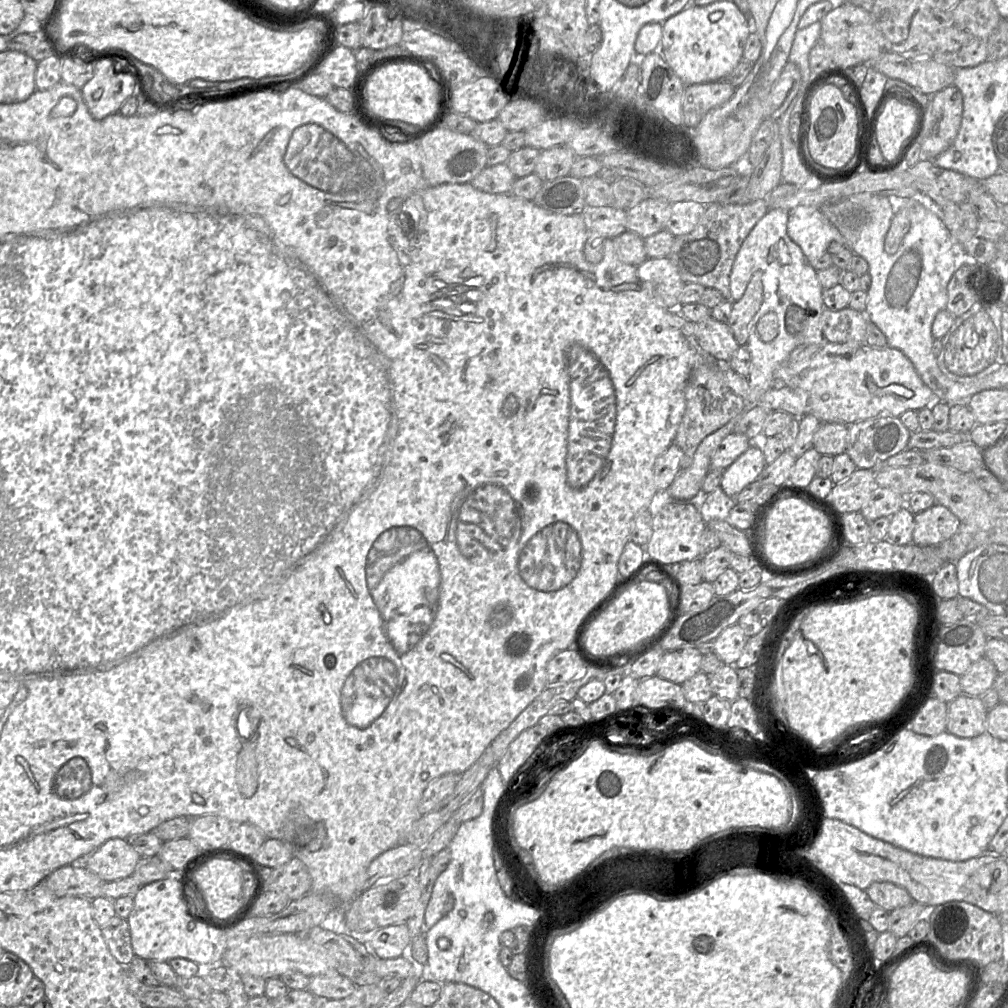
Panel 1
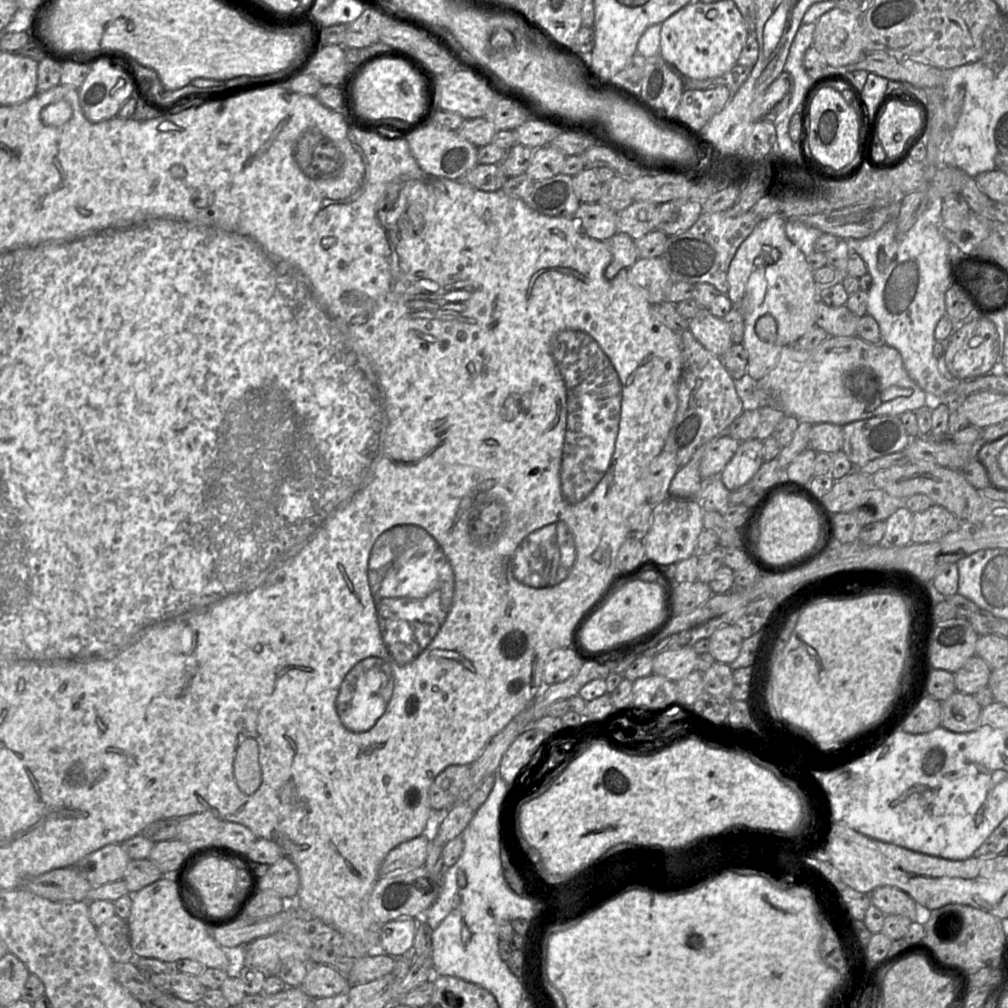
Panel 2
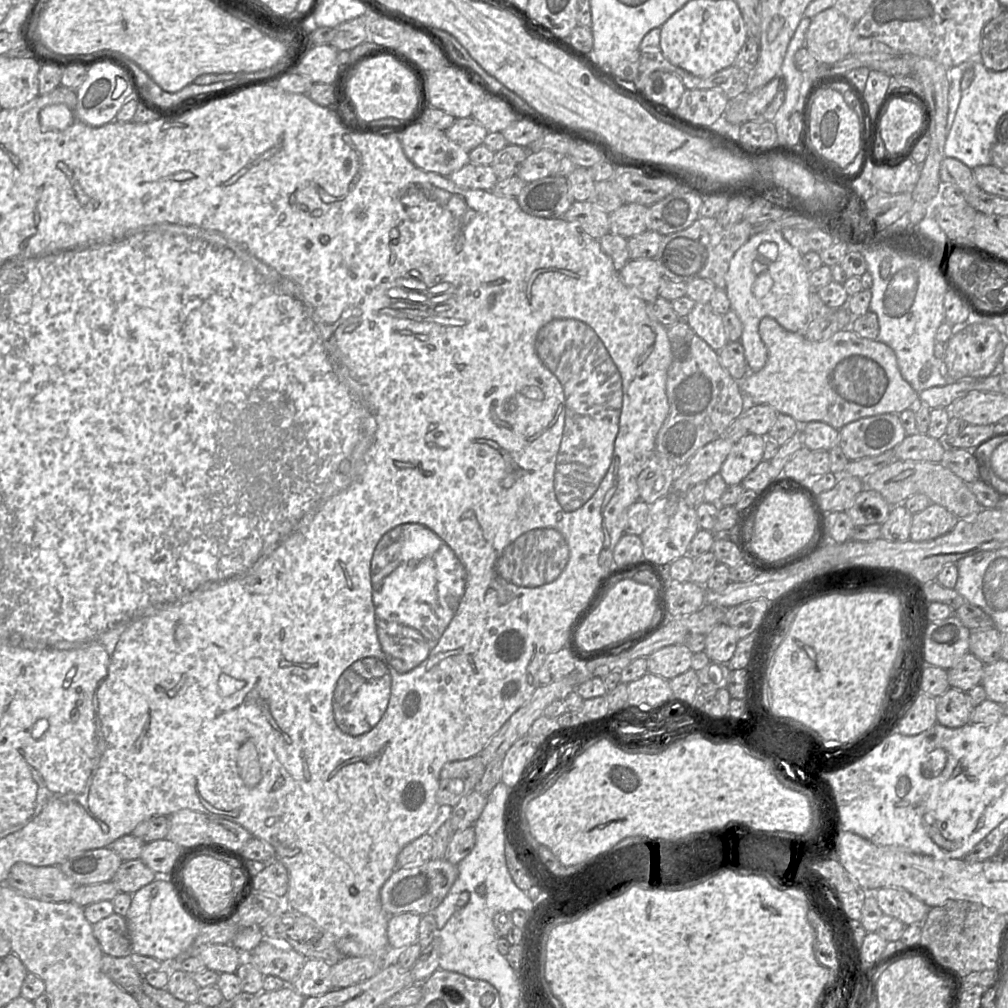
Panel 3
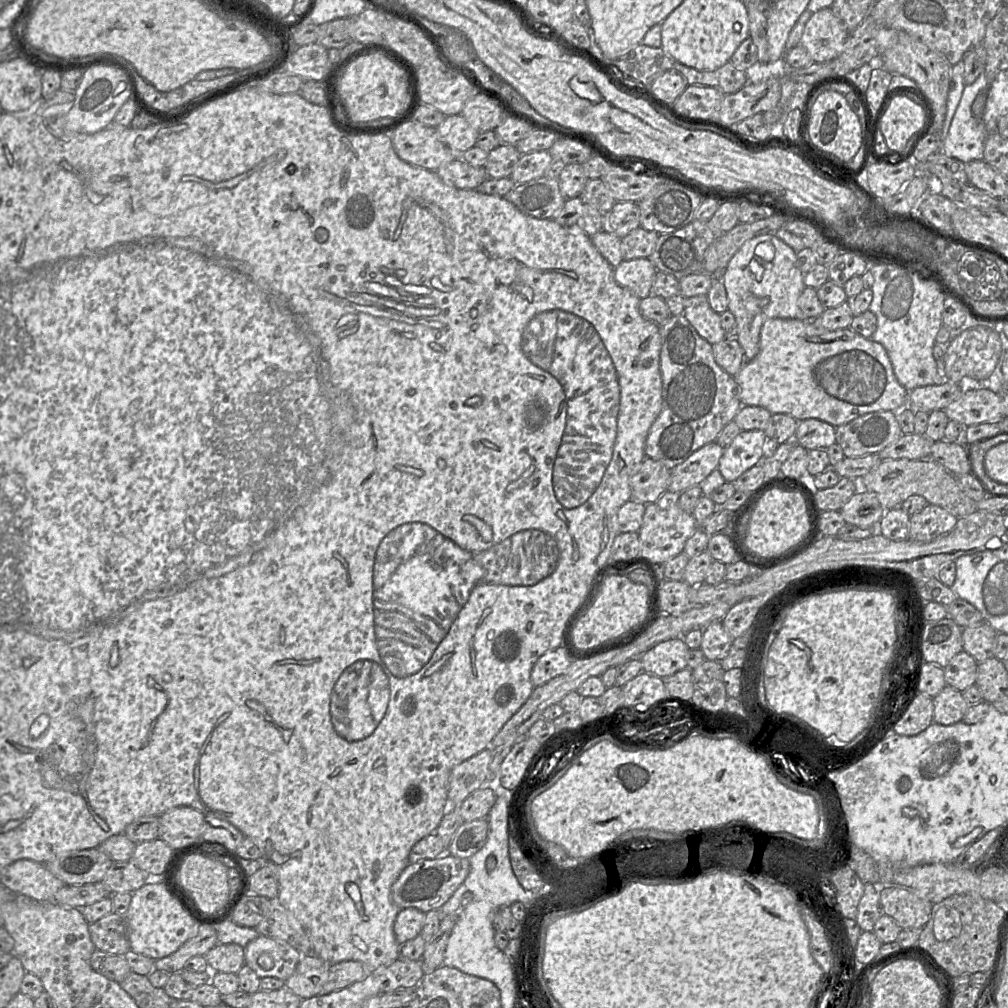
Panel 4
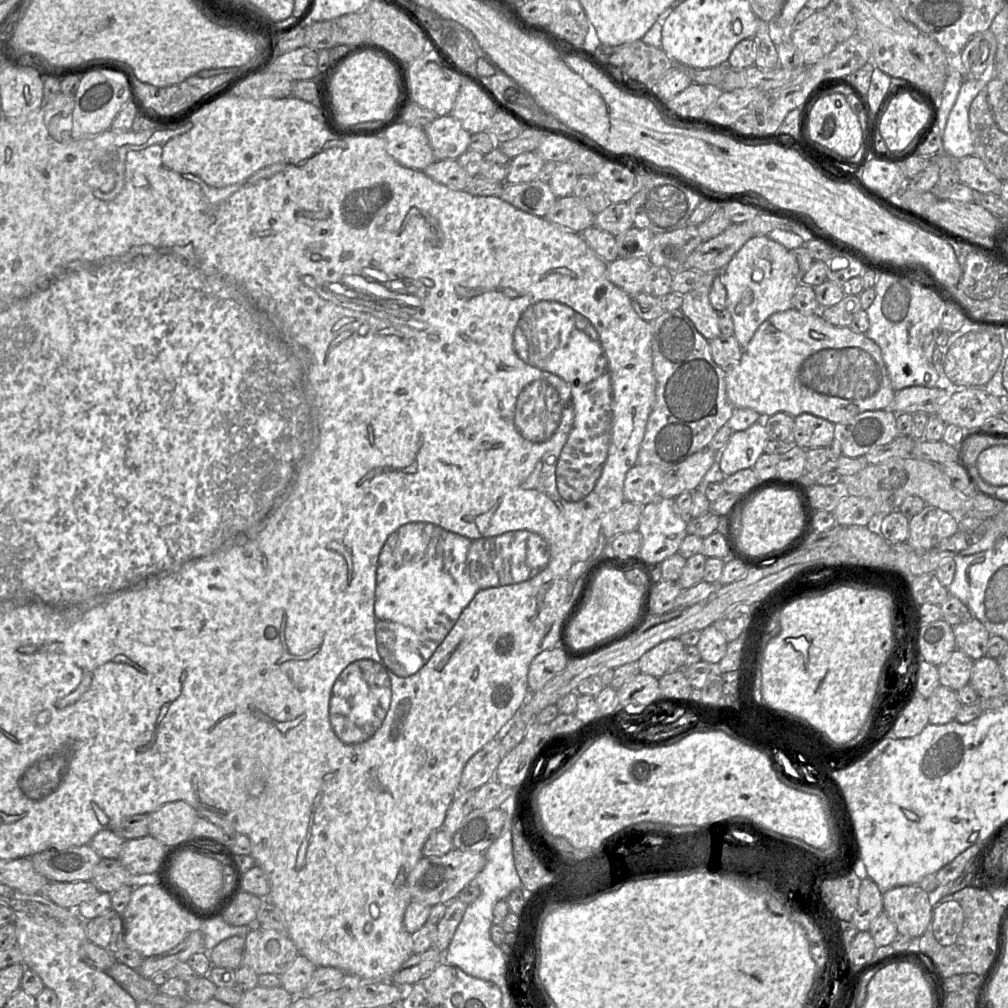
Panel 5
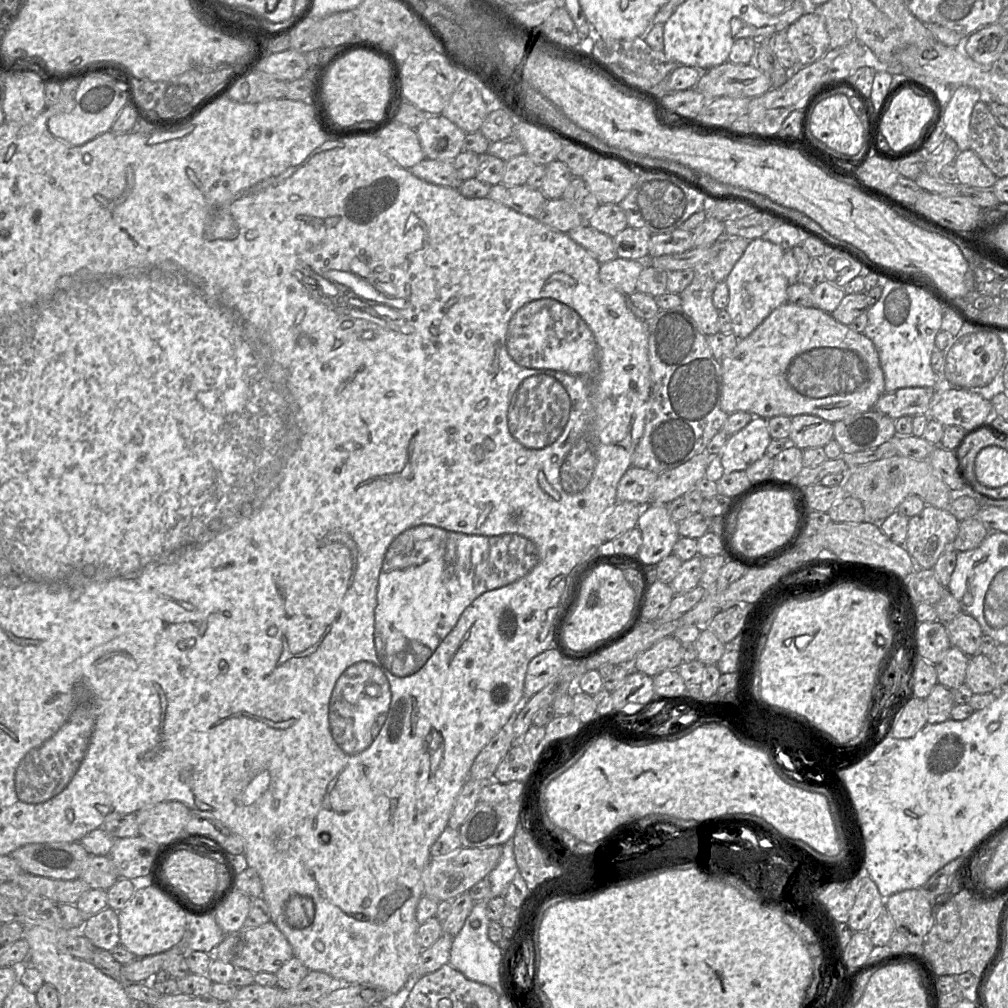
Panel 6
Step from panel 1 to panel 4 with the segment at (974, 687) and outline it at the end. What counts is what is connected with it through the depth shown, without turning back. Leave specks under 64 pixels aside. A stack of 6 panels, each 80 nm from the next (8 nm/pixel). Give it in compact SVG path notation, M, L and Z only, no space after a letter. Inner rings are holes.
M963 650L943 668L946 684L960 692L965 691L975 685L978 665L975 658Z

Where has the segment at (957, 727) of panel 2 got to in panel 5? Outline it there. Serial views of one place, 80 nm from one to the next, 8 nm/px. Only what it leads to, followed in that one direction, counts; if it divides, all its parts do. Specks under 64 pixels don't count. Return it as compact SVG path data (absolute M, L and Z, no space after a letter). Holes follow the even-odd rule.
M939 685L928 700L929 723L943 725L953 721L962 707L957 692Z

